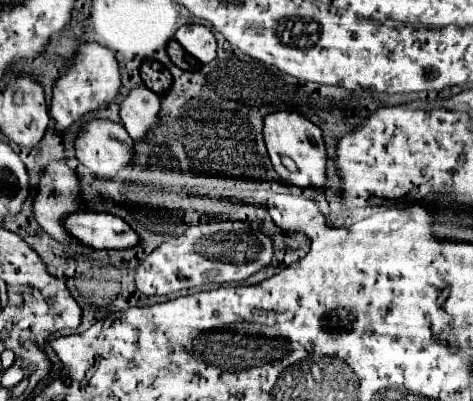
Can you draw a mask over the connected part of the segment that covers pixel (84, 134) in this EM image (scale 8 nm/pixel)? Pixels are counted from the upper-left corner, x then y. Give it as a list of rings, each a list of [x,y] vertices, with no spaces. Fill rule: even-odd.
[[[93,119],[77,133],[75,155],[99,175],[123,171],[133,159],[133,139],[121,123]]]

